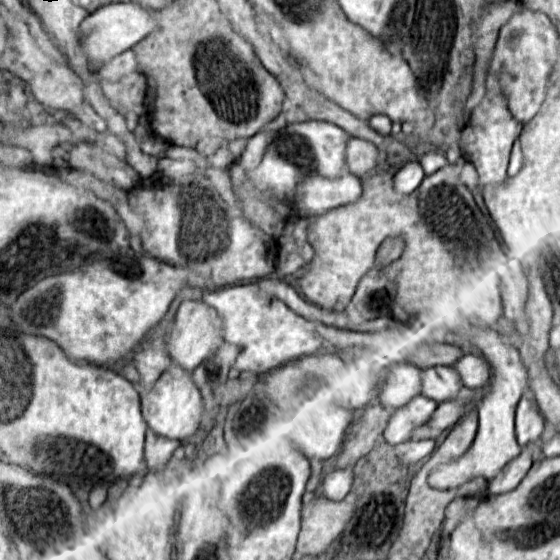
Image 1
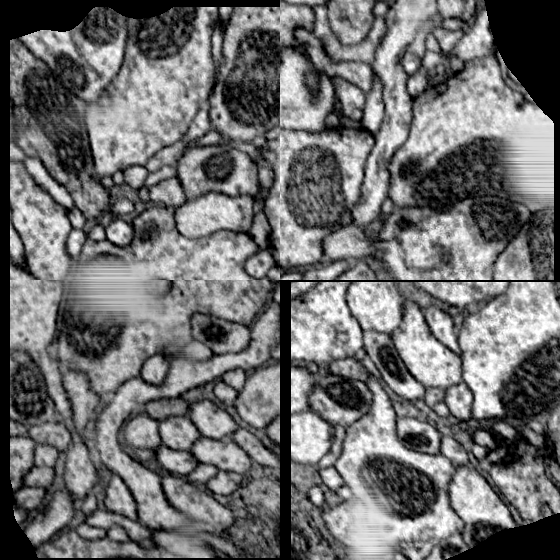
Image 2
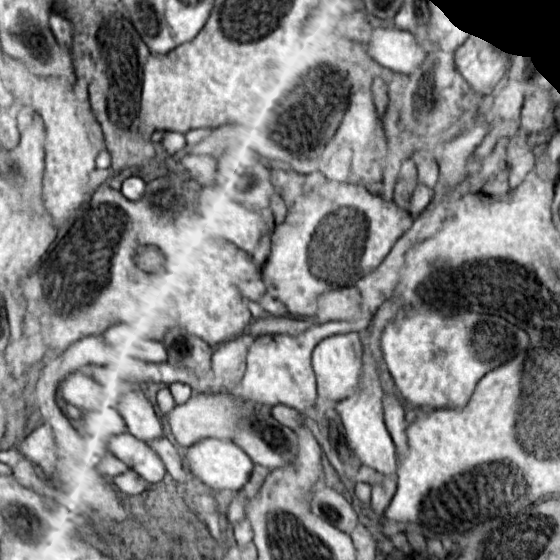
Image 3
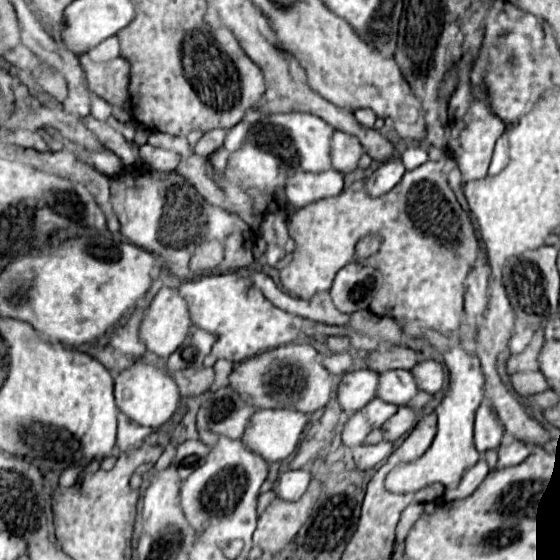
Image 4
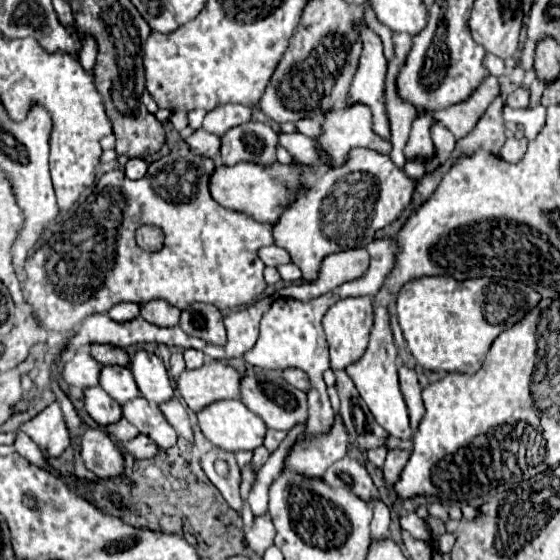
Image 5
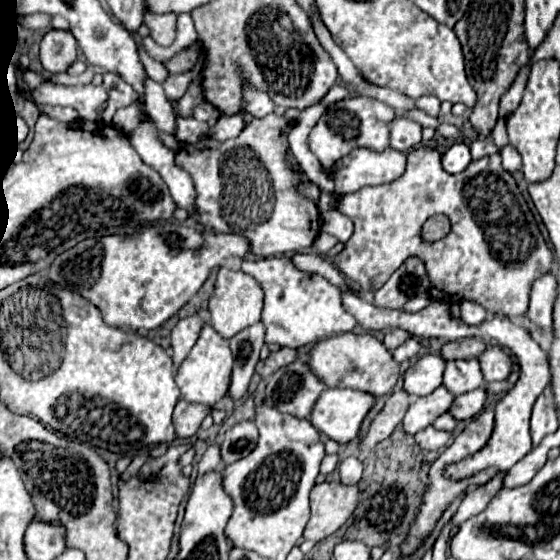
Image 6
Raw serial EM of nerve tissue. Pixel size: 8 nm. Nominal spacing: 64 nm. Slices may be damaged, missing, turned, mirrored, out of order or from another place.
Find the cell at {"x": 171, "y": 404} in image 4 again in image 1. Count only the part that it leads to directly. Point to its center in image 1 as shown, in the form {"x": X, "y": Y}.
{"x": 173, "y": 409}

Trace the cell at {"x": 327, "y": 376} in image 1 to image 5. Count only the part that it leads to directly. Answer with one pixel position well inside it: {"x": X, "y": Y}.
{"x": 214, "y": 381}

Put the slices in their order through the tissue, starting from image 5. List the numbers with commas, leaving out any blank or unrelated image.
5, 3, 2, 6, 1, 4

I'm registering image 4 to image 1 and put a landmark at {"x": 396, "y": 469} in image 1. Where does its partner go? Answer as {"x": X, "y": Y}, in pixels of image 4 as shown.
{"x": 353, "y": 471}

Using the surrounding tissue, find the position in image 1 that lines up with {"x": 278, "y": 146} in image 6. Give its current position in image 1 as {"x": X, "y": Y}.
{"x": 231, "y": 174}

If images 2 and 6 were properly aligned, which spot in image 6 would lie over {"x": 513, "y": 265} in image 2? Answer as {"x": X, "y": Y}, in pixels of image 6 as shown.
{"x": 79, "y": 315}

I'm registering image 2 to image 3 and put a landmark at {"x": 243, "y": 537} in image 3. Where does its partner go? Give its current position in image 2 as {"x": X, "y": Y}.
{"x": 347, "y": 496}

